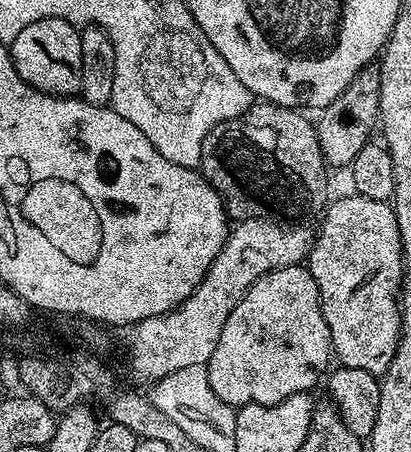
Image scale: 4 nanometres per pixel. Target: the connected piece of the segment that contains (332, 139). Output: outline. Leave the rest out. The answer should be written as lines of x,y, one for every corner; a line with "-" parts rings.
377,63
365,65
361,71
331,99
331,103
326,109
320,110
315,124
319,135
319,147
321,154
325,157
326,166
344,170
352,165
355,155
363,151
365,145
370,144
369,132
374,132
378,124
381,112
379,111
379,75
381,66

